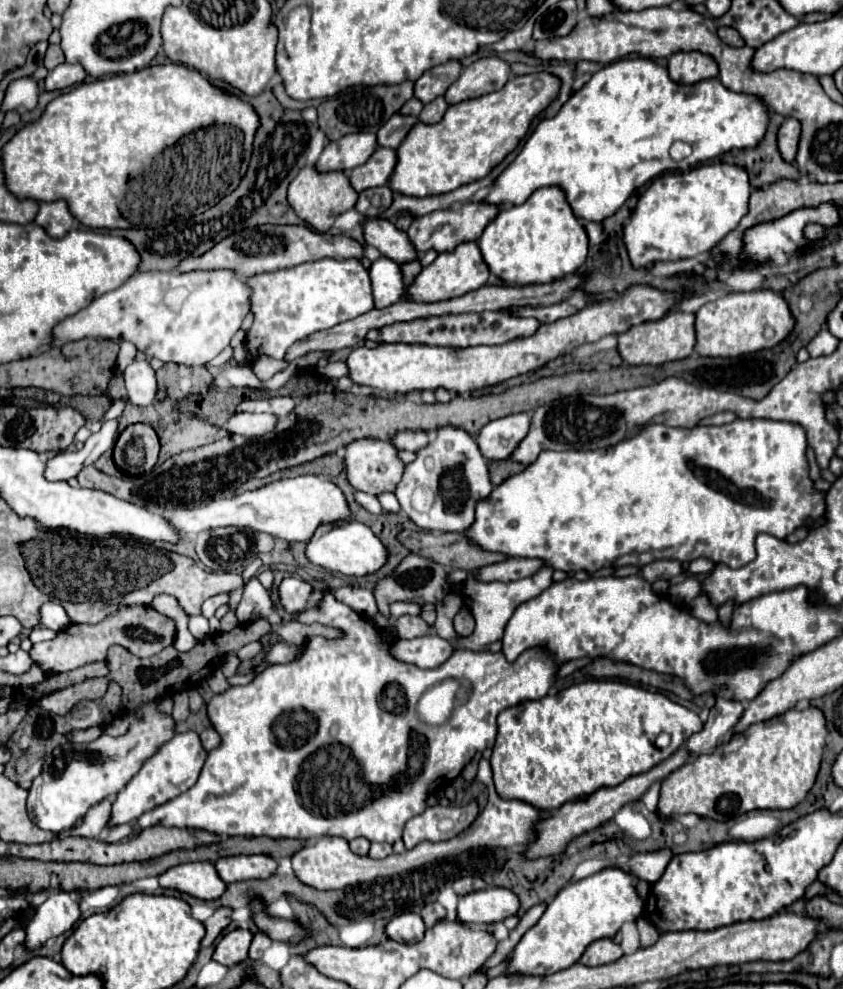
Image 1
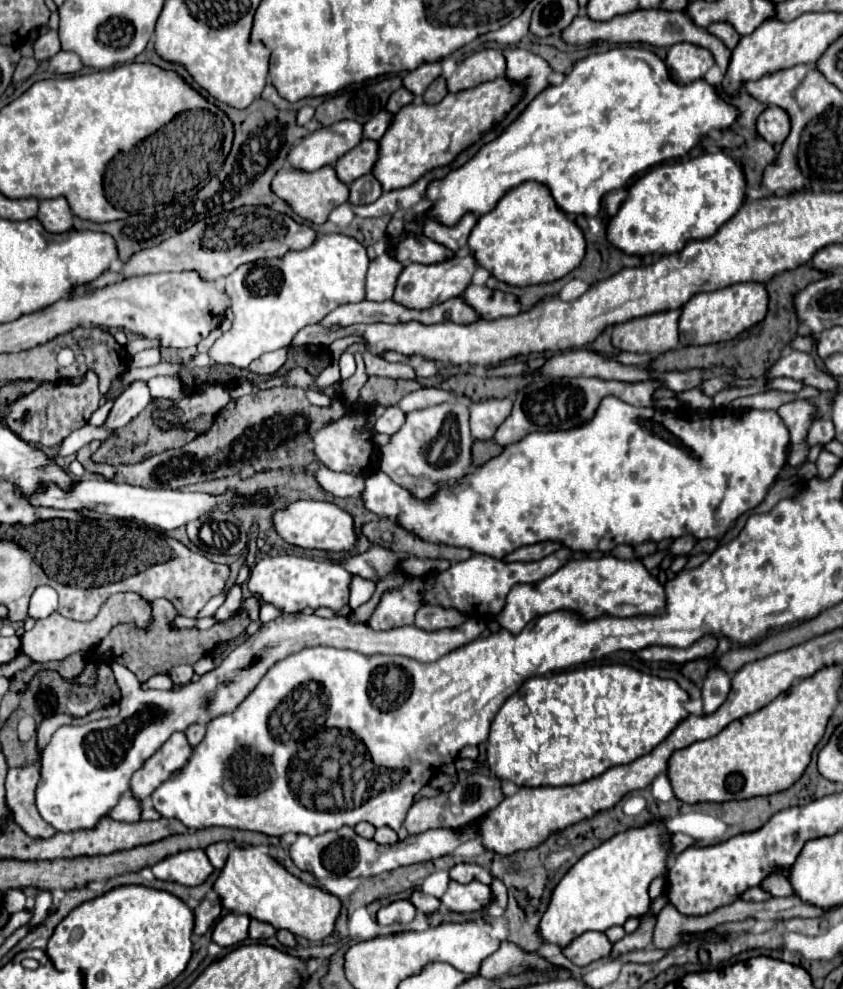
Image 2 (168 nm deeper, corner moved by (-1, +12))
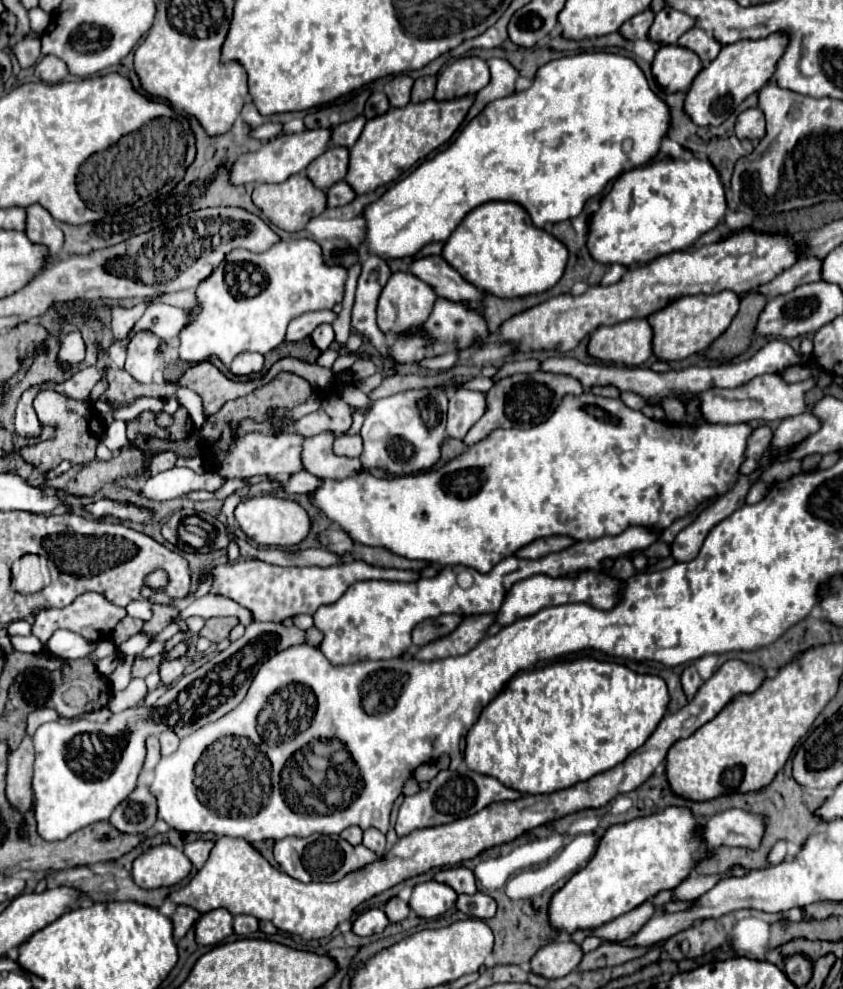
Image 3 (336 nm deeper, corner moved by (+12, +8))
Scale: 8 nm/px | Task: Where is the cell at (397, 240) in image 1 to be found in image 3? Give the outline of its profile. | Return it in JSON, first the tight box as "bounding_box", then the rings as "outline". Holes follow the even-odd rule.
{"bounding_box":[410,256,482,306],"outline":[[[428,256],[412,260],[410,272],[430,284],[440,298],[448,300],[466,300],[470,306],[478,306],[482,292],[476,286],[466,282],[458,270],[454,270],[442,256]]]}

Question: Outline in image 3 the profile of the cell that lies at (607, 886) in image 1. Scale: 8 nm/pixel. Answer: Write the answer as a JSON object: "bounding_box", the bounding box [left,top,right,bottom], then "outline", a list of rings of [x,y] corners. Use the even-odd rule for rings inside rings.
{"bounding_box":[548,808,708,934],"outline":[[[666,808],[658,814],[634,818],[624,824],[610,826],[606,834],[600,838],[596,854],[590,858],[590,862],[578,870],[558,892],[554,892],[548,916],[552,928],[556,928],[562,934],[574,934],[578,930],[590,930],[598,928],[606,922],[612,922],[614,918],[634,910],[642,902],[650,900],[660,890],[674,890],[692,870],[694,862],[708,854],[708,848],[704,842],[696,838],[696,830],[700,828],[698,818],[688,808]]]}

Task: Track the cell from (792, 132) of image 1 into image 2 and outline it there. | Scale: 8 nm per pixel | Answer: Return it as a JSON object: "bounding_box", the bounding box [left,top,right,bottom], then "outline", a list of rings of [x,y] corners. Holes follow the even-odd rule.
{"bounding_box":[757,106,789,144],"outline":[[[767,106],[757,118],[757,132],[769,144],[781,144],[789,136],[789,130],[789,116],[779,106]]]}

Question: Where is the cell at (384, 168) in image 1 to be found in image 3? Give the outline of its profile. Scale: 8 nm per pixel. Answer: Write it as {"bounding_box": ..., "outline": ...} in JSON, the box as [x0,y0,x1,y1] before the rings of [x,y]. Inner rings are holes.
{"bounding_box":[306,146,350,190],"outline":[[[330,146],[322,156],[318,156],[306,168],[306,174],[314,182],[316,188],[326,190],[326,188],[330,188],[336,182],[340,182],[340,180],[346,178],[348,164],[350,164],[350,152],[348,152],[348,148],[338,148],[338,146],[332,148]]]}

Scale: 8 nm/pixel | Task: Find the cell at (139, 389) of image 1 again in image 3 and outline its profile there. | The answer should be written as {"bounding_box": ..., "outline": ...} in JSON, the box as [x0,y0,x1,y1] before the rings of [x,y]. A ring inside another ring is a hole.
{"bounding_box":[102,420,126,452],"outline":[[[114,420],[108,428],[106,428],[106,432],[104,432],[104,436],[102,436],[102,442],[108,446],[108,450],[110,452],[118,452],[124,444],[126,444],[126,422],[124,420]]]}

